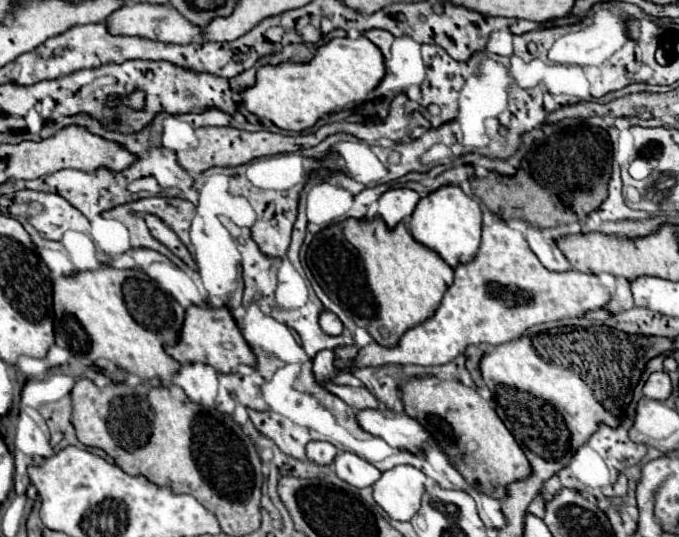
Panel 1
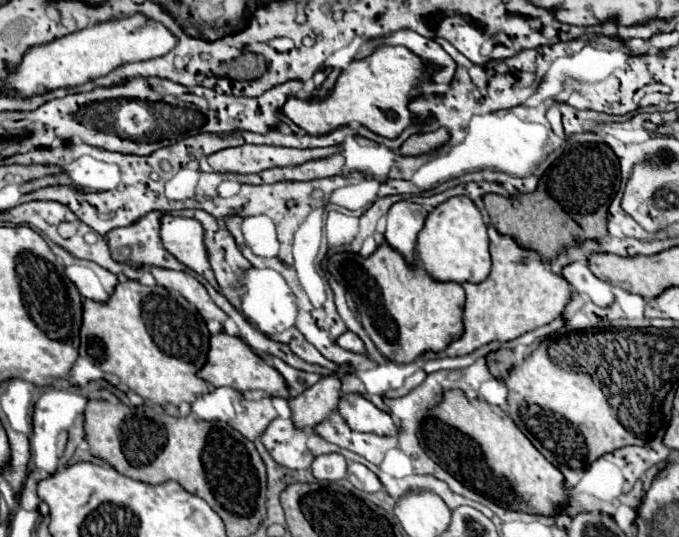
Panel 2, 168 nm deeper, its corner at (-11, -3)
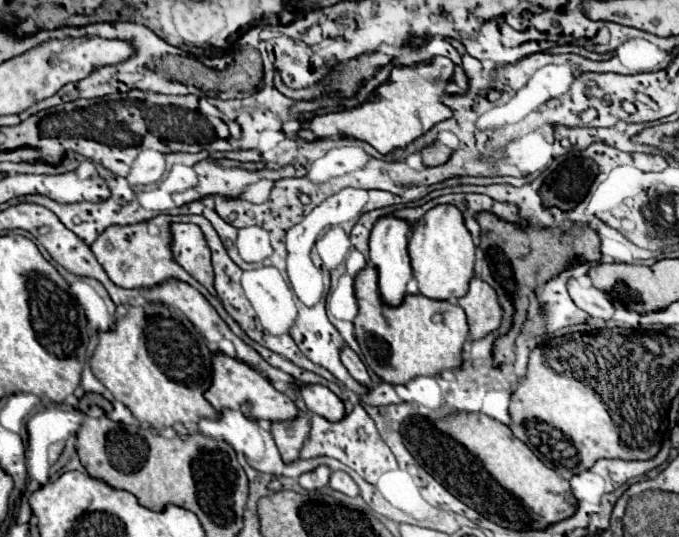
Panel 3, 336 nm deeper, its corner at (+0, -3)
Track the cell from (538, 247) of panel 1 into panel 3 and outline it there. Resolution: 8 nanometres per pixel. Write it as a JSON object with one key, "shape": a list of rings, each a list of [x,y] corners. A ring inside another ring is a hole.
{"shape":[[[570,280],[568,282],[568,292],[570,298],[574,300],[574,304],[578,308],[582,308],[584,312],[588,312],[590,316],[602,318],[602,320],[610,320],[614,316],[614,306],[610,304],[610,300],[606,298],[606,294],[598,288],[594,288],[594,284],[590,280]]]}

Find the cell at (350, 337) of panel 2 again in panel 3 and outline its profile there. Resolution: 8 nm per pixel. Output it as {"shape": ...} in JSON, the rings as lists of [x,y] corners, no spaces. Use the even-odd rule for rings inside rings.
{"shape":[[[348,346],[342,348],[342,364],[348,368],[348,372],[352,374],[352,378],[360,384],[364,384],[368,390],[372,388],[372,382],[370,382],[370,376],[366,372],[366,366],[362,364],[362,360],[358,358],[358,354],[354,350],[350,350]]]}

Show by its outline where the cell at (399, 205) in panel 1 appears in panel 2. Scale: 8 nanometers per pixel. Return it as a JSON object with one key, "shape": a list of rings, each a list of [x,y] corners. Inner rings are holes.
{"shape":[[[409,200],[395,202],[387,214],[385,240],[411,264],[415,262],[415,238],[423,228],[425,216],[427,210],[421,204]]]}

